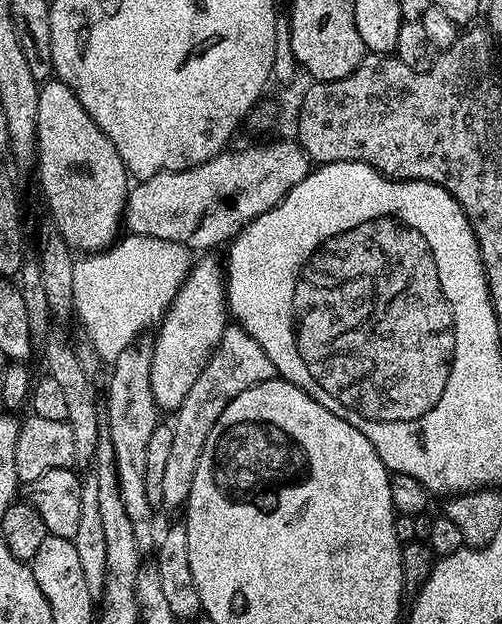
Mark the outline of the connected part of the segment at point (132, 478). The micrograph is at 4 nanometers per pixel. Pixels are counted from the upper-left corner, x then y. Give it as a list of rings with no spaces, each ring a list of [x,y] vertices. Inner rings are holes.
[[[150,340],[138,341],[127,345],[110,362],[111,378],[107,381],[107,405],[105,401],[105,427],[113,443],[113,459],[117,471],[117,485],[121,487],[121,499],[125,502],[125,512],[129,523],[133,523],[133,535],[137,535],[140,546],[147,544],[156,536],[156,506],[149,503],[145,491],[145,463],[149,460],[149,439],[161,423],[161,410],[153,399],[153,387],[149,383],[151,370]],[[155,533],[155,534],[154,534]]]

